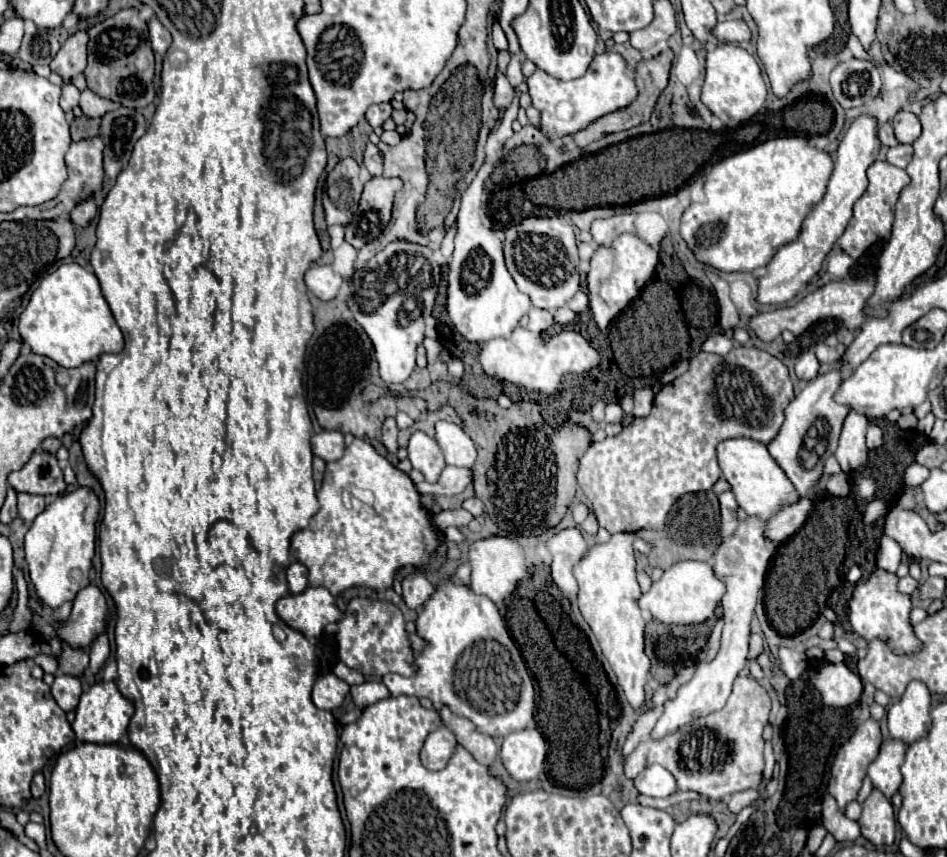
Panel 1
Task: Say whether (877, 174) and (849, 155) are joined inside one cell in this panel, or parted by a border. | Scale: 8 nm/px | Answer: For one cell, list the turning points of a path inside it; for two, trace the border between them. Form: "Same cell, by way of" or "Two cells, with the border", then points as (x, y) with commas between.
Two cells, with the border (850, 222), (854, 203), (862, 197), (868, 188), (868, 169), (874, 161), (880, 158)

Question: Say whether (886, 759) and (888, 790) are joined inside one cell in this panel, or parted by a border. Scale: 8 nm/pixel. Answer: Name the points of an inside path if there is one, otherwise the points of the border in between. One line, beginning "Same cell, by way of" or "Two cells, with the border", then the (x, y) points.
Same cell, by way of (893, 780)

